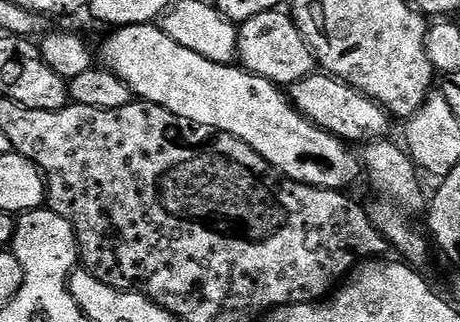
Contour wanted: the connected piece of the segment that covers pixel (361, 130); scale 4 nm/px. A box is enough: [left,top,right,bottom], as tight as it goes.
[290,73,390,145]

